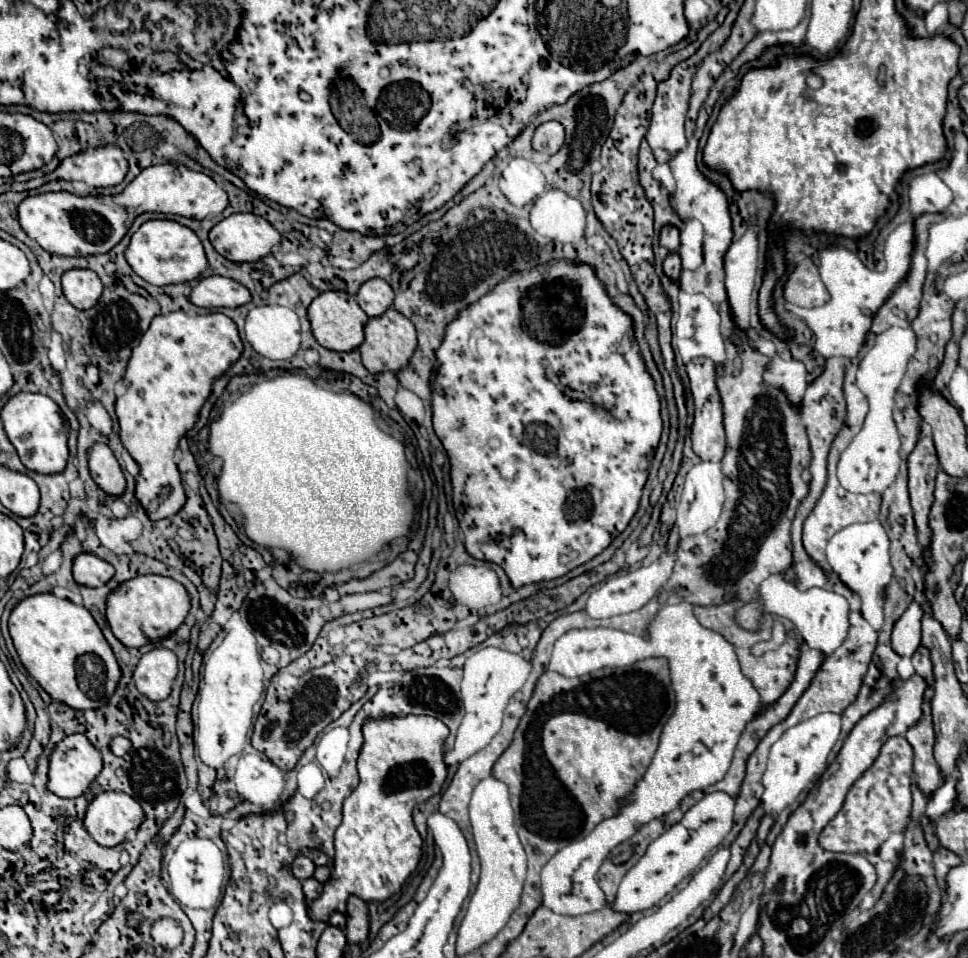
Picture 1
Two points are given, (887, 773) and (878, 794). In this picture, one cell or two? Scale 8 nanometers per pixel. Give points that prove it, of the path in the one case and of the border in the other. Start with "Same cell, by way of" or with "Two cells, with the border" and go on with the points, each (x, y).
Same cell, by way of (878, 783)

